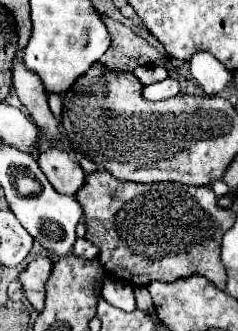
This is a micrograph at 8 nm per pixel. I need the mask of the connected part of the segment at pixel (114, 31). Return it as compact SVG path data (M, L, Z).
M104 17L104 21L112 35L112 47L104 57L100 57L98 63L112 65L114 69L120 69L120 71L134 71L138 65L168 61L154 47L150 47L142 37L134 35L130 27L124 27L122 23L112 21L108 17Z

